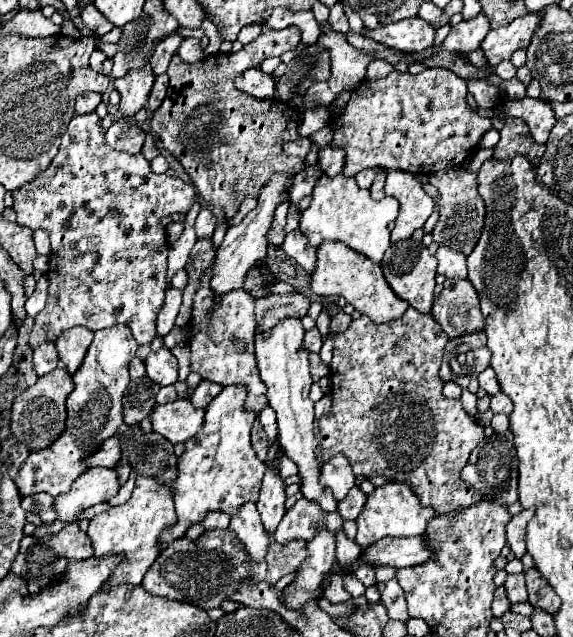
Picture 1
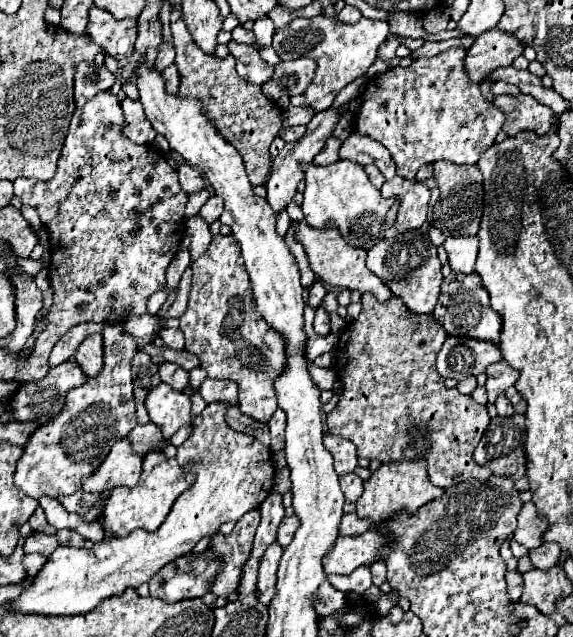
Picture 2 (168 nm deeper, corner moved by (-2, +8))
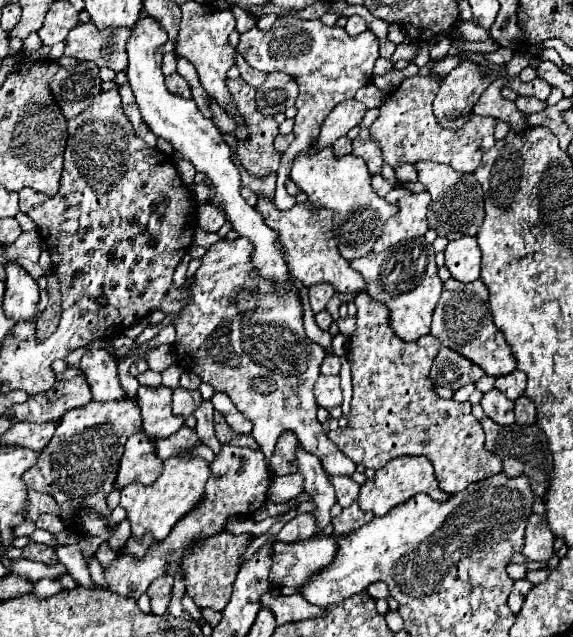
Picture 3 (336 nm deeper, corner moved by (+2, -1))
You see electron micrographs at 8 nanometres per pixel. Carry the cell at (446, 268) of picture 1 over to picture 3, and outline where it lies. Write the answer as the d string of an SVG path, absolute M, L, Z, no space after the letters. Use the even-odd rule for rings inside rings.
M461 236L445 246L445 266L451 276L463 284L479 278L481 250L477 246L475 236Z

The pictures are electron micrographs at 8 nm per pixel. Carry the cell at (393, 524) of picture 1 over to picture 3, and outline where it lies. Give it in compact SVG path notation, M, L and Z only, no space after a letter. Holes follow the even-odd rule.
M399 456L395 460L391 460L387 466L375 470L373 478L367 478L367 482L361 486L361 494L359 494L359 506L363 512L373 512L375 516L385 516L391 508L395 508L397 504L403 504L405 500L413 498L415 494L427 494L429 498L441 502L447 500L449 494L445 494L443 490L439 490L437 480L433 476L433 466L429 464L427 458L419 456L419 458L409 458L409 456Z

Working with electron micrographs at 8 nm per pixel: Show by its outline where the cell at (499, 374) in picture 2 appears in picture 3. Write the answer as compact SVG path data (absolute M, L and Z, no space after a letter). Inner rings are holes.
M513 370L505 376L499 376L495 378L495 388L503 392L509 400L517 400L517 396L521 396L525 390L525 374L519 370Z

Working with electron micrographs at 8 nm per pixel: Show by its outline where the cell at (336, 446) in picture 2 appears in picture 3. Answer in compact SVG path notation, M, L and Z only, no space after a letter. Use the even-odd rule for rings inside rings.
M219 240L209 246L207 254L201 258L199 270L193 276L193 284L189 286L189 302L173 322L177 328L177 364L185 372L195 372L203 382L211 384L217 392L225 392L233 400L237 410L253 424L251 436L257 440L267 460L277 442L277 436L285 430L291 430L297 434L303 448L321 460L329 476L351 476L355 472L353 460L349 460L327 438L321 422L315 416L317 402L313 398L313 384L319 378L319 364L325 358L325 350L305 336L301 304L297 304L297 286L293 284L293 292L289 292L285 300L277 300L277 296L273 296L273 288L269 288L265 280L257 280L257 276L251 272L253 268L249 268L249 240Z

